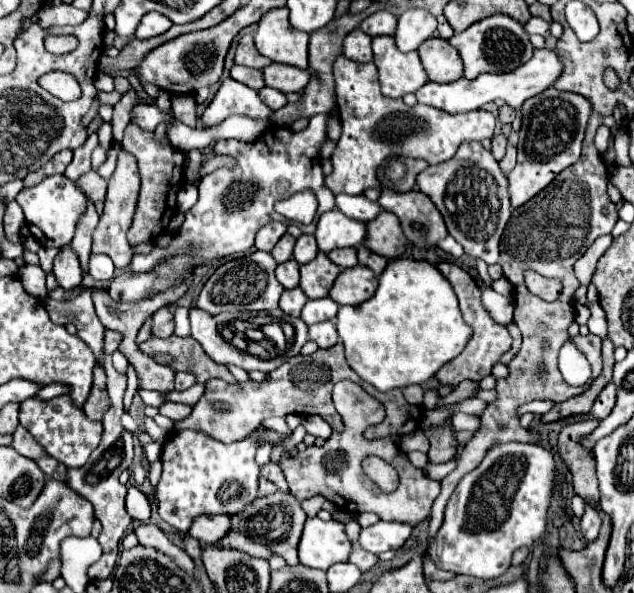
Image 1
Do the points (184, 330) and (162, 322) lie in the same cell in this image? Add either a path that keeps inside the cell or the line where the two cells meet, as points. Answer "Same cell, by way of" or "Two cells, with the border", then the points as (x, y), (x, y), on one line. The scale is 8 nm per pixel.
Two cells, with the border (173, 335), (175, 330), (175, 324), (173, 321), (174, 312)

